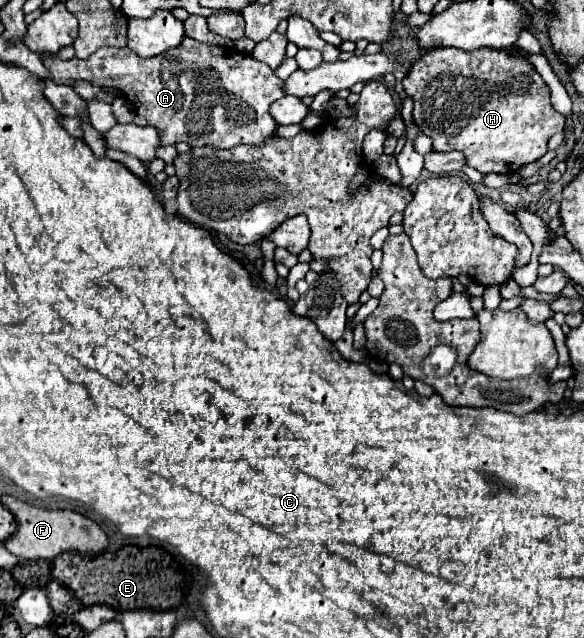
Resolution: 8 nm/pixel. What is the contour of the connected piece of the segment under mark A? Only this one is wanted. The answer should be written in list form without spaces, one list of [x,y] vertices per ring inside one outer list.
[[[189,36],[183,38],[181,46],[167,50],[153,58],[141,58],[133,50],[125,48],[99,48],[93,56],[87,60],[61,60],[57,54],[45,56],[43,64],[49,70],[49,76],[55,84],[67,84],[73,82],[89,82],[93,86],[101,88],[117,88],[127,90],[125,98],[135,106],[135,112],[153,124],[157,132],[161,132],[161,144],[175,144],[175,142],[187,142],[191,148],[197,146],[217,146],[217,148],[235,148],[237,144],[265,144],[265,140],[273,138],[277,132],[277,122],[269,114],[269,106],[273,100],[283,98],[283,80],[275,76],[275,72],[257,60],[253,60],[249,54],[235,52],[231,48],[221,46],[209,46],[201,44]]]

